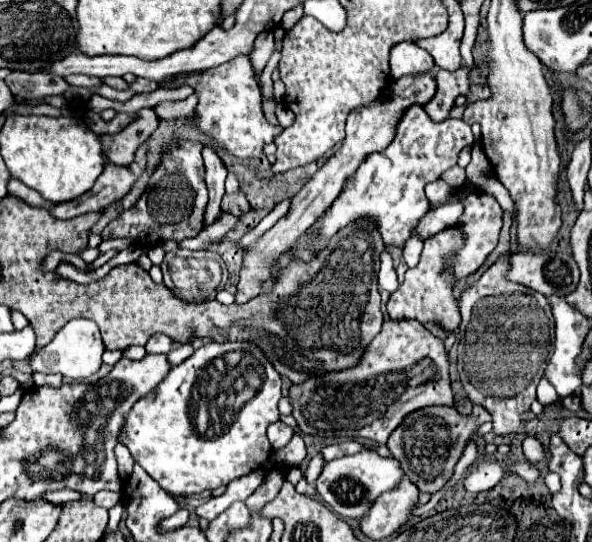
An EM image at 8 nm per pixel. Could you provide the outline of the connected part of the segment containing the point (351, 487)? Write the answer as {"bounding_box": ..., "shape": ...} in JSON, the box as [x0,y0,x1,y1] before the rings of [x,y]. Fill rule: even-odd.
{"bounding_box":[317,450,403,518],"shape":[[[363,450],[353,456],[343,456],[337,460],[329,460],[323,466],[323,472],[317,480],[317,492],[321,494],[323,502],[343,518],[363,518],[375,498],[385,492],[391,492],[399,486],[403,478],[403,468],[393,456],[379,456],[375,450]]]}

